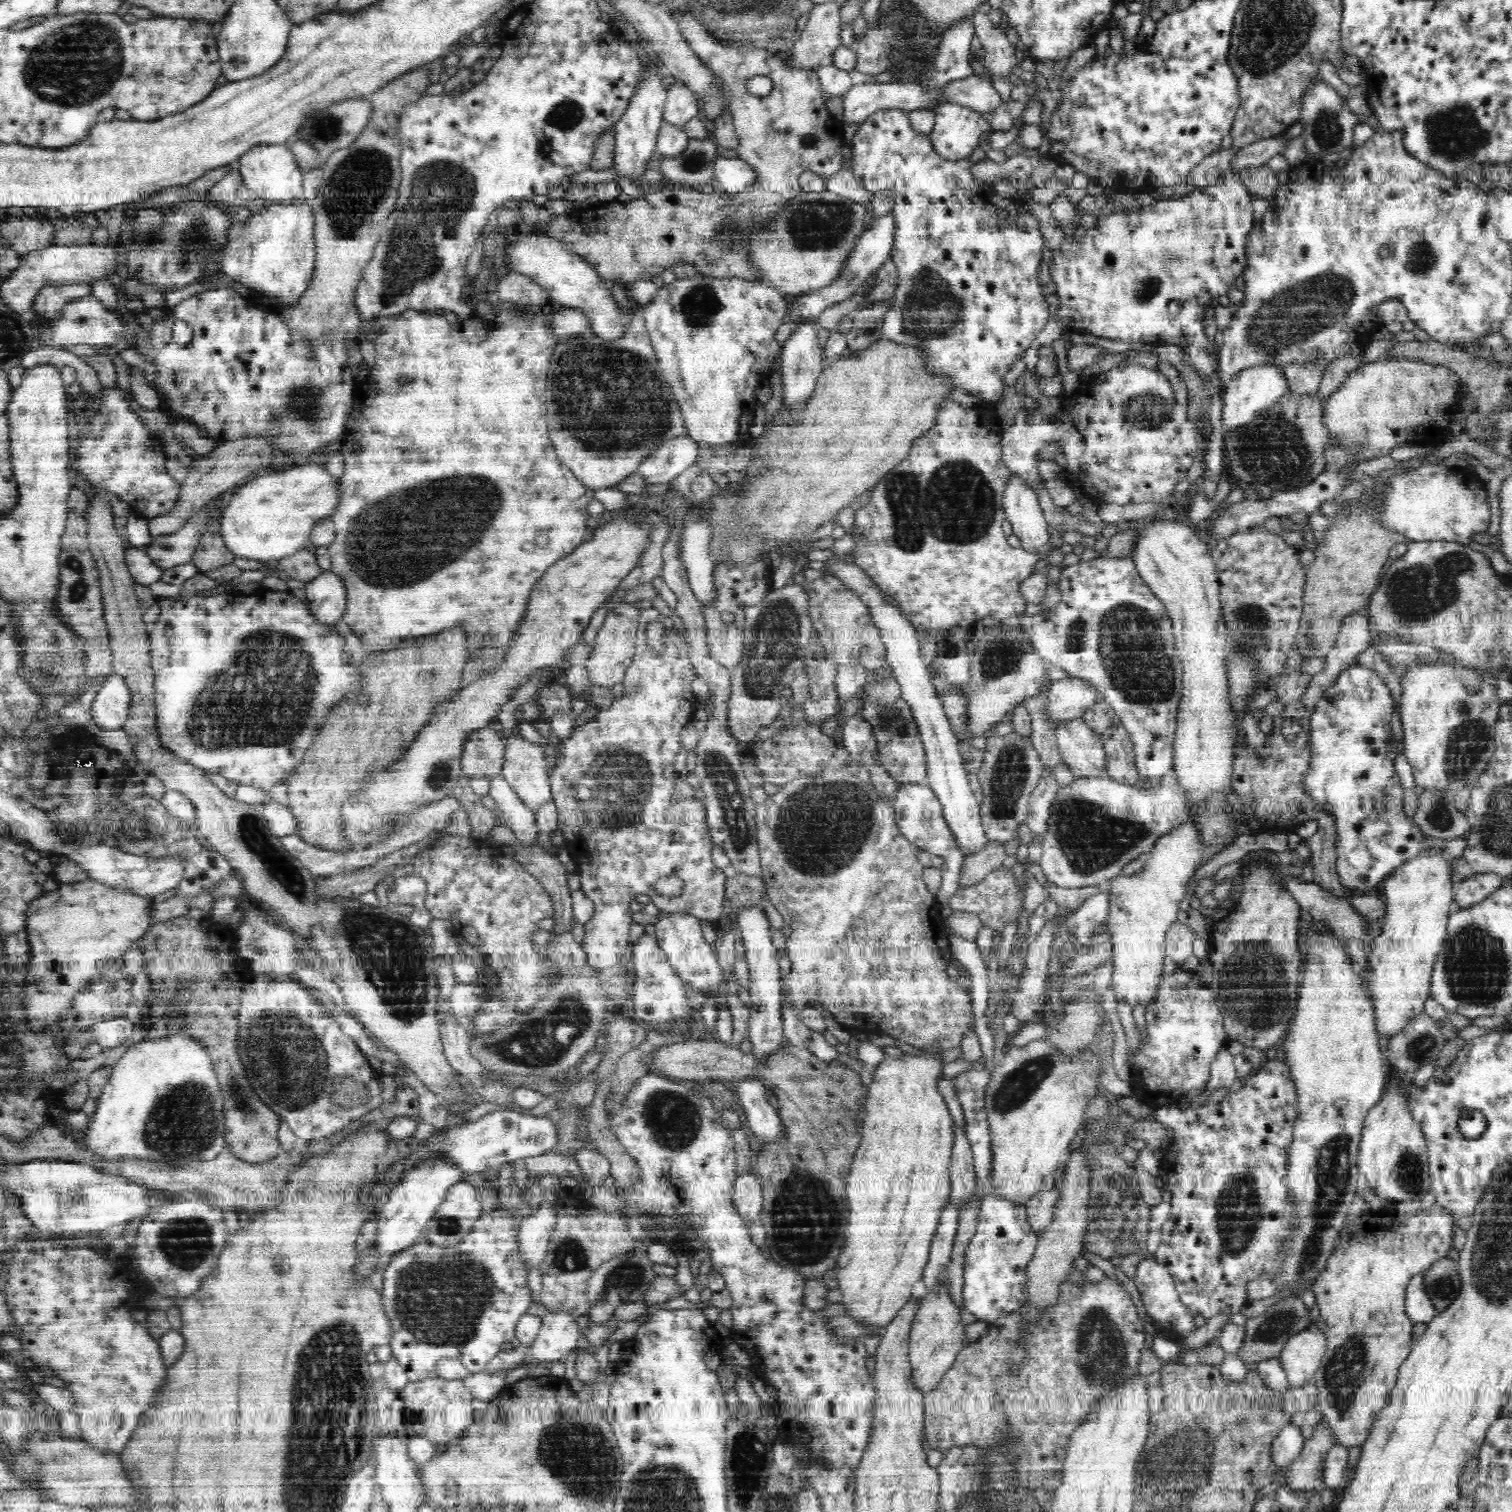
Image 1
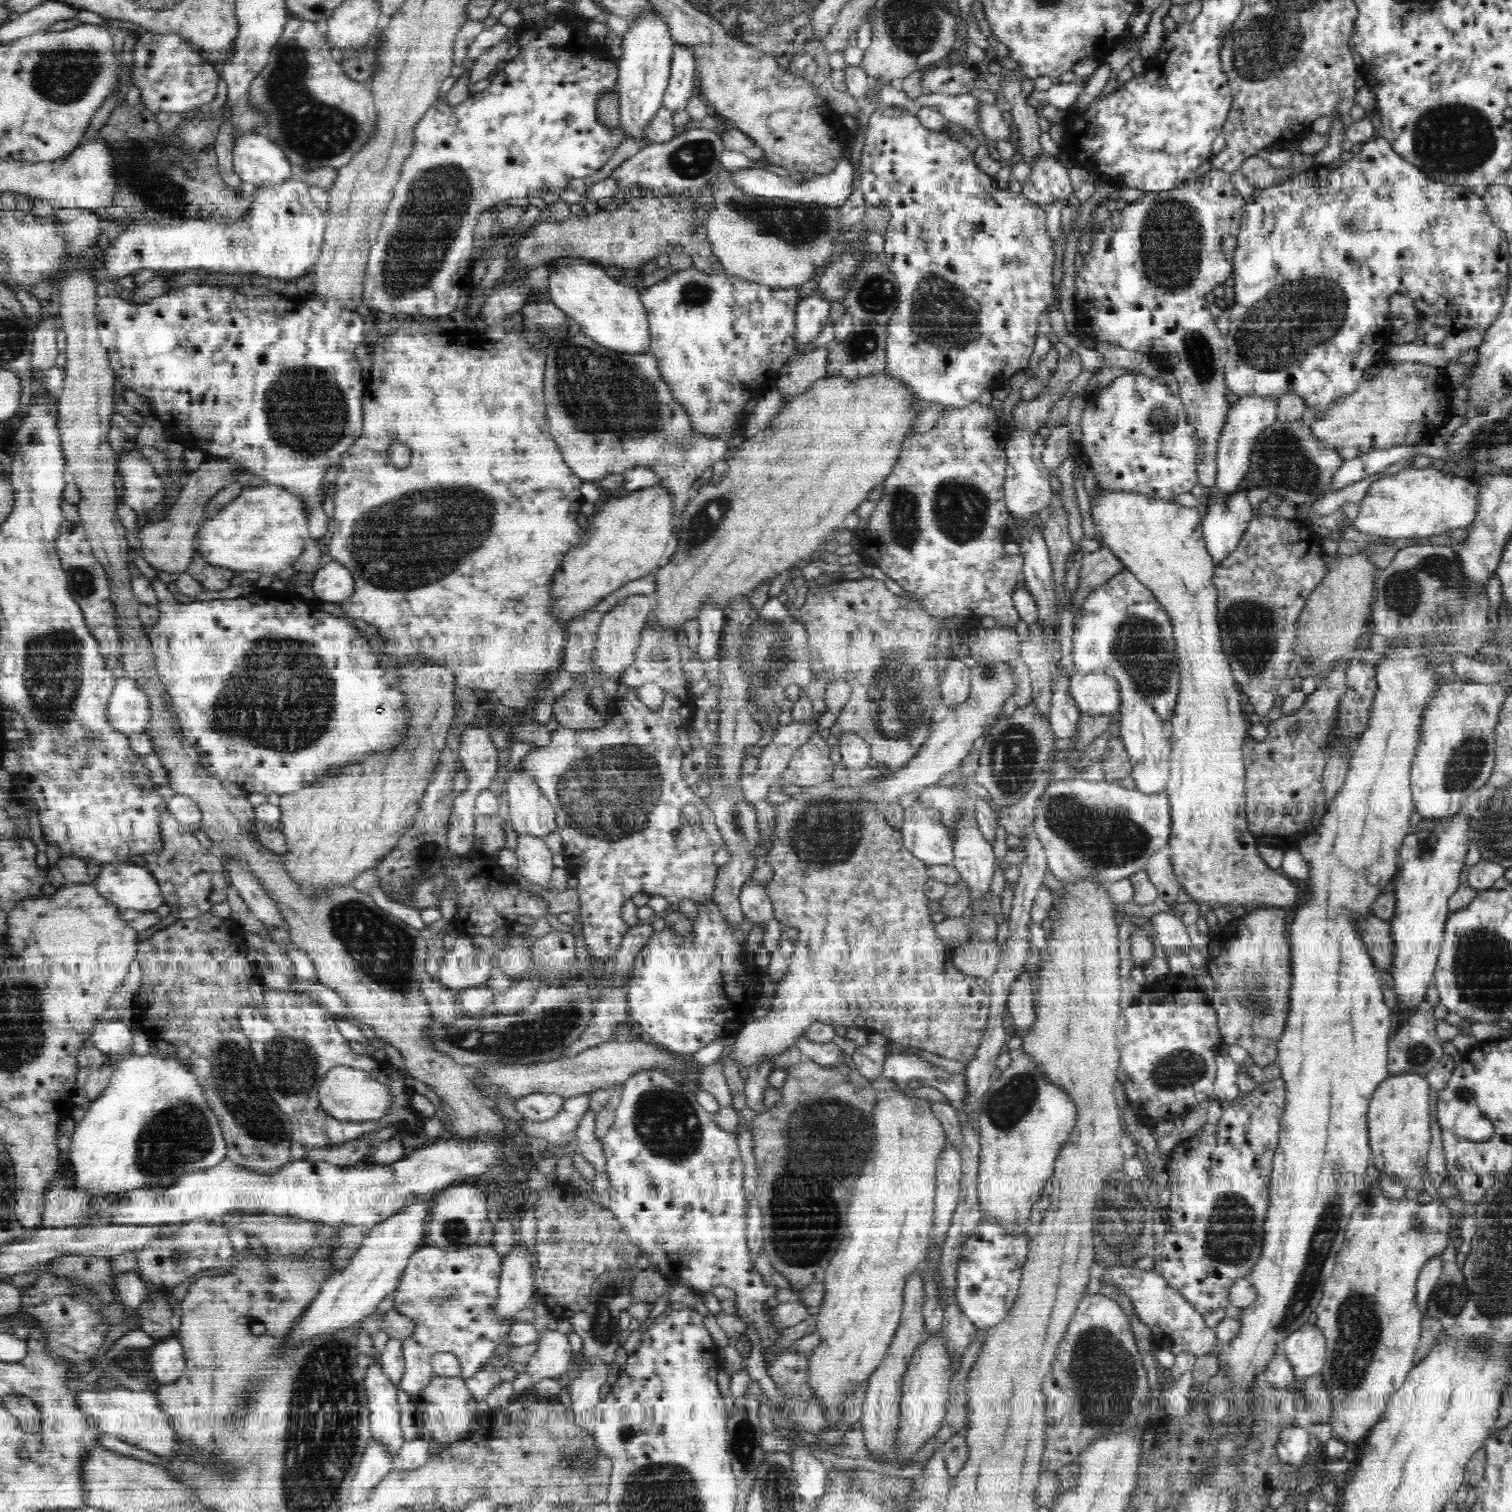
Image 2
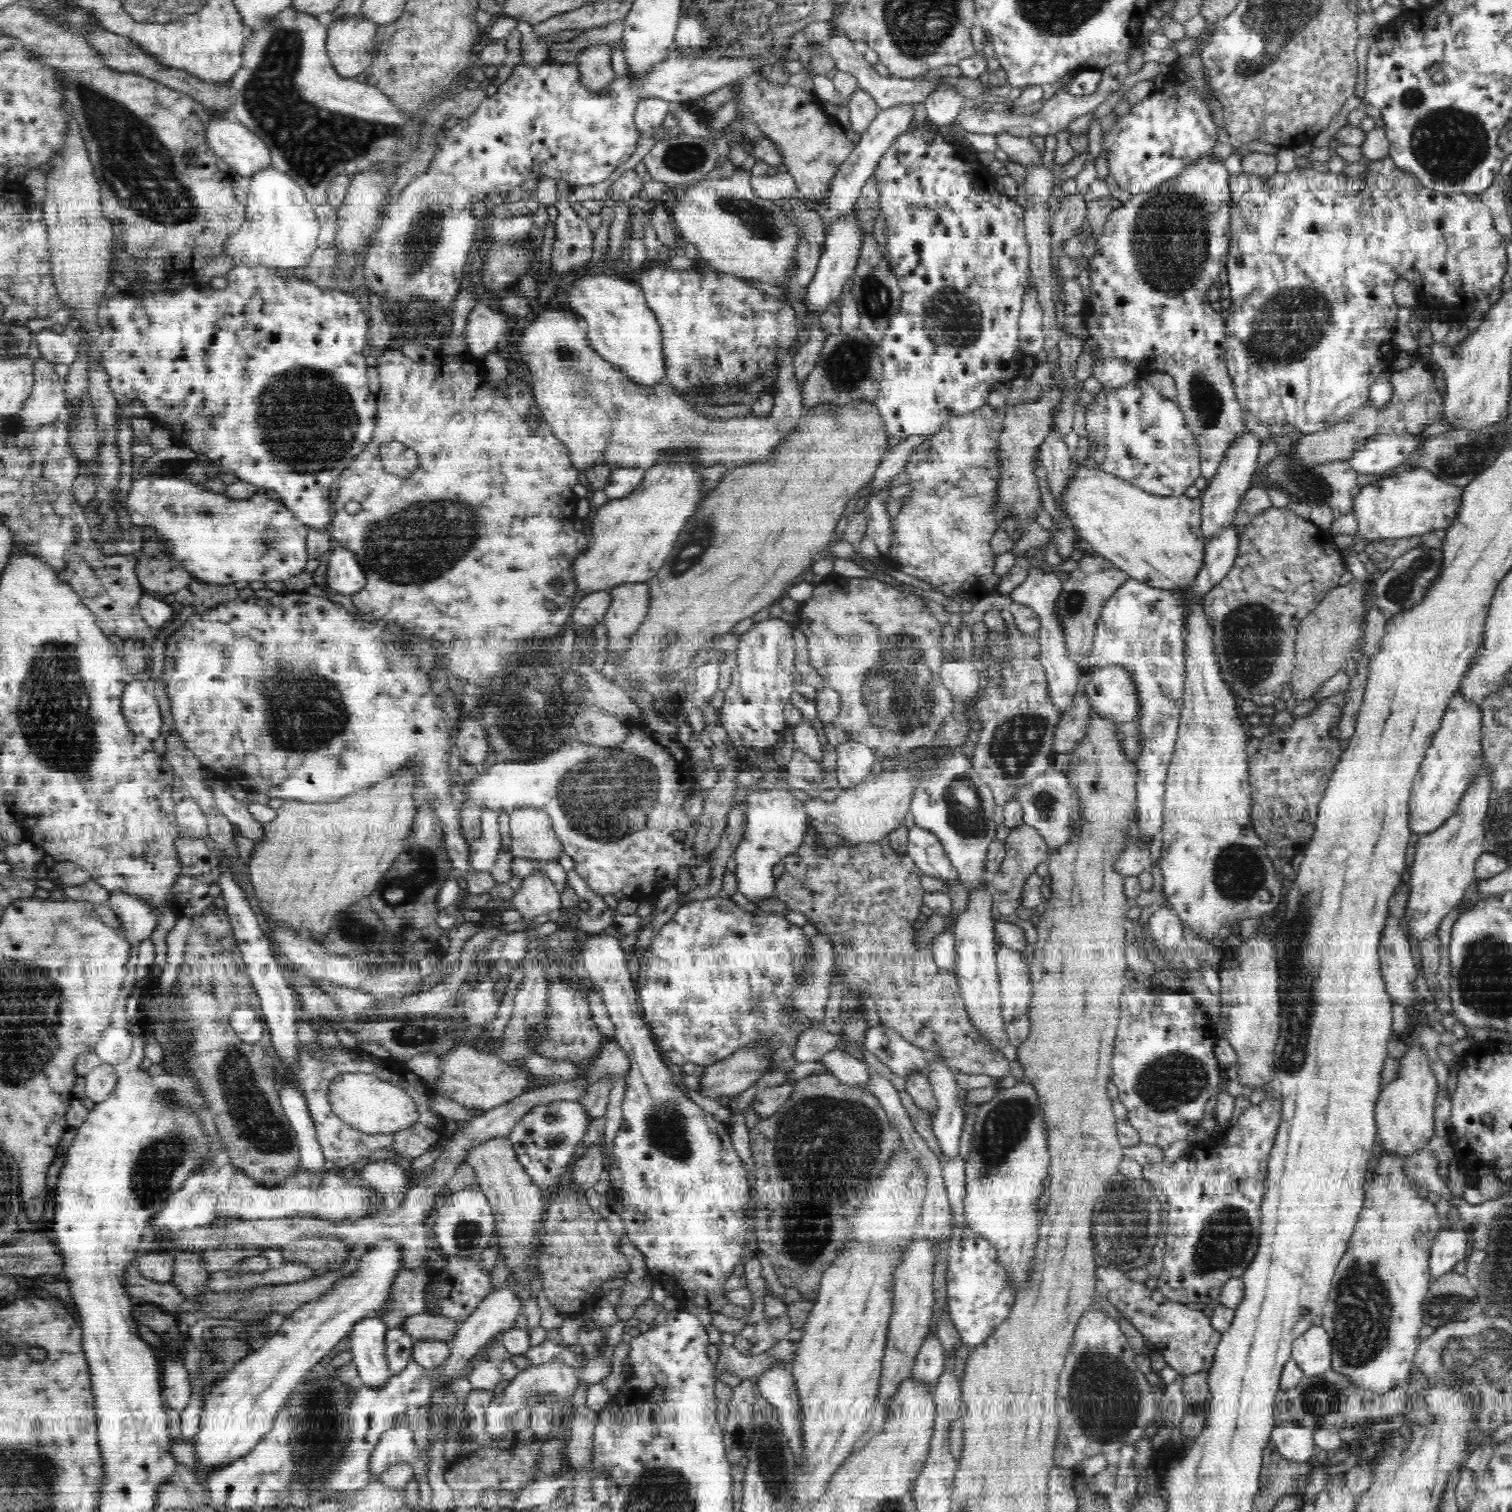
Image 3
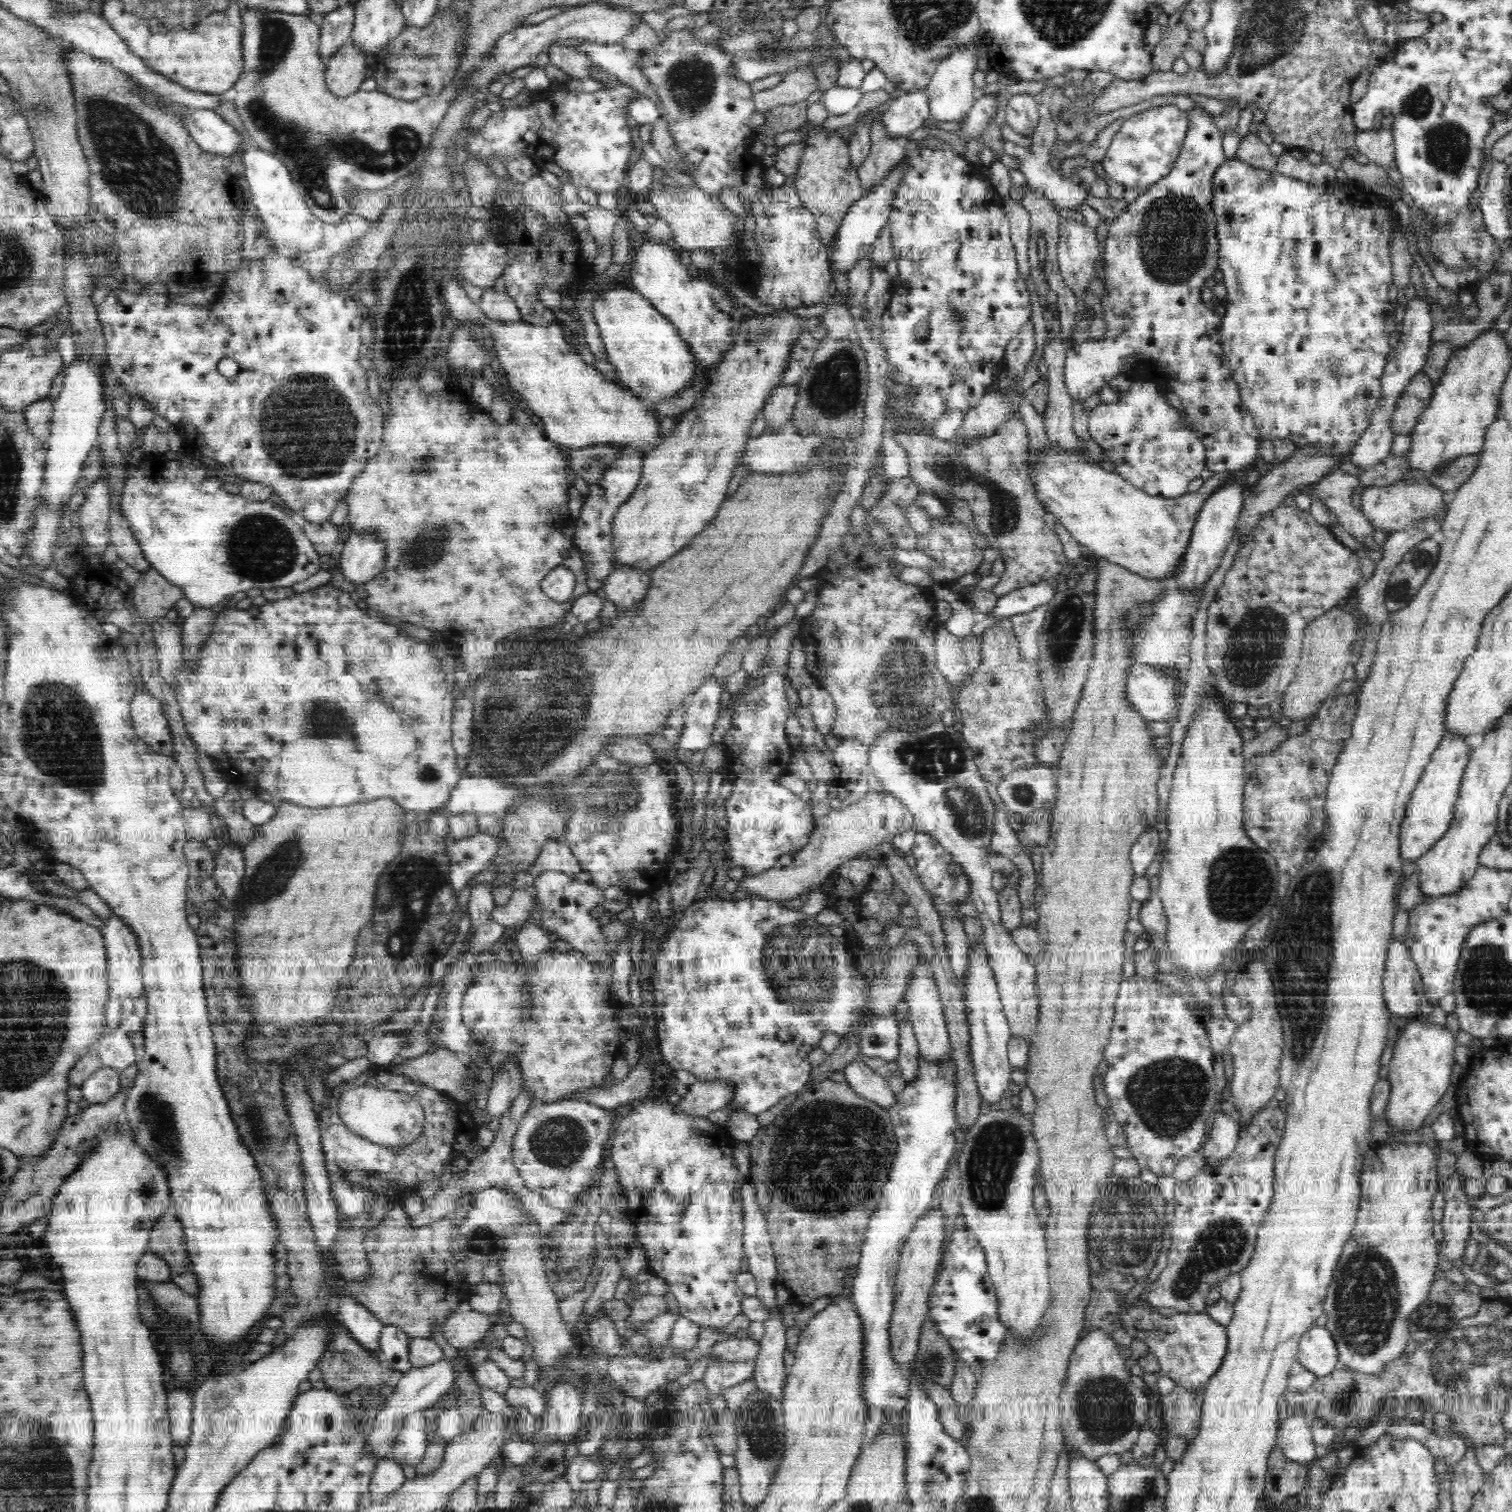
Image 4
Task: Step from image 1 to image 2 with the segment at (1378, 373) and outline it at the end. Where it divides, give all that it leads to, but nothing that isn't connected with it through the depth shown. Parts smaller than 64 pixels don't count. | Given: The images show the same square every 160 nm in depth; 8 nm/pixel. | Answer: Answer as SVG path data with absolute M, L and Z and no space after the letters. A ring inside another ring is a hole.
M1390 362L1373 379L1362 380L1356 386L1356 392L1336 400L1332 408L1328 408L1320 419L1310 425L1311 432L1339 452L1343 460L1352 460L1370 451L1438 438L1437 429L1452 415L1451 394L1454 389L1445 367L1416 362Z

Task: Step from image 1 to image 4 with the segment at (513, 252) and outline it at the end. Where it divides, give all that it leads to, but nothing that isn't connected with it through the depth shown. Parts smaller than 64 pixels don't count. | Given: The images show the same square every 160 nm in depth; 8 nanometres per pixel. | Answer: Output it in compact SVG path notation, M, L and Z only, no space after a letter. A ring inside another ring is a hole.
M624 288L610 290L592 300L592 316L600 329L608 362L614 366L621 382L640 400L650 404L664 402L694 382L693 352L668 318L660 314L643 294Z

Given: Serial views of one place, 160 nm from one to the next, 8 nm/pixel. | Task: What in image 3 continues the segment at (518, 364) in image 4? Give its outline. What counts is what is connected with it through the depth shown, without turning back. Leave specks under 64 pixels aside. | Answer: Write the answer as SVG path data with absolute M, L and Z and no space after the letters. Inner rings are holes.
M544 311L522 334L519 344L522 364L530 372L532 392L535 392L536 406L551 426L556 438L566 444L570 452L570 460L580 471L590 468L598 461L606 461L610 468L642 467L647 469L654 465L664 455L668 458L688 458L692 466L708 467L715 464L731 462L736 464L752 464L762 461L772 448L778 444L794 428L801 416L804 416L802 384L795 377L795 363L787 349L778 348L776 361L778 376L772 389L774 406L767 417L748 414L745 417L733 417L728 420L712 419L700 415L694 405L675 392L667 384L652 384L644 386L630 380L614 364L602 359L586 342L586 332L582 332L582 324L574 313L564 311Z

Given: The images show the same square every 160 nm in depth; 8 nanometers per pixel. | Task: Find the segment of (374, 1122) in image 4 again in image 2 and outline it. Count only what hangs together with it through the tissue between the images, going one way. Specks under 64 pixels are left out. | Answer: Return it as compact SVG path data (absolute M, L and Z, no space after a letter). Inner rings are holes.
M342 1065L331 1068L322 1079L319 1086L319 1101L324 1112L330 1116L339 1121L352 1122L380 1120L386 1116L386 1112L392 1106L392 1097L388 1093L388 1087L372 1079L362 1069Z

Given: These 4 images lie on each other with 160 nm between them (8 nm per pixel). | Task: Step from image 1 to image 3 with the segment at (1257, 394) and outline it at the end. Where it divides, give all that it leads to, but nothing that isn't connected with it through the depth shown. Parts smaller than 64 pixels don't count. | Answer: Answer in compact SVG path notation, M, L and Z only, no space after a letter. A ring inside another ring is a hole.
M1247 429L1236 440L1232 440L1232 444L1228 446L1228 456L1224 456L1216 476L1211 478L1210 486L1207 486L1200 496L1201 528L1205 543L1212 536L1220 534L1221 529L1228 528L1235 519L1238 504L1240 504L1242 496L1251 488L1252 476L1254 476L1256 468L1259 468L1256 460L1258 460L1258 450L1260 450L1260 447L1258 437Z

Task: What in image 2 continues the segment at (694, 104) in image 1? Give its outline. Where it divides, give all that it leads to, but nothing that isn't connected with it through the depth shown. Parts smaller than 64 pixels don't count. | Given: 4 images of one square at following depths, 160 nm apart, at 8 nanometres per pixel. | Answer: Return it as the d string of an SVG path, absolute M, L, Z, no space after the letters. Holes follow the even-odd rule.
M674 43L671 62L671 75L663 96L663 106L676 112L686 108L689 98L694 94L694 86L698 85L696 78L696 57L692 49Z

